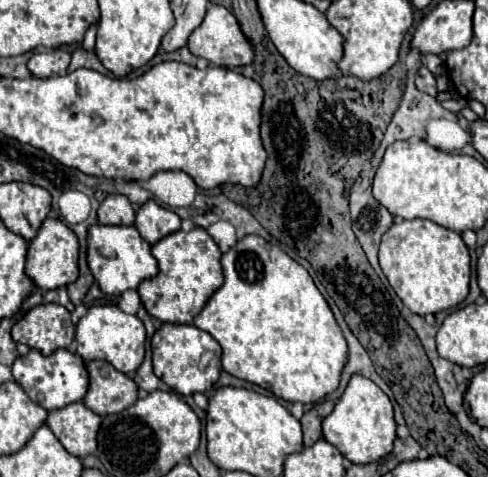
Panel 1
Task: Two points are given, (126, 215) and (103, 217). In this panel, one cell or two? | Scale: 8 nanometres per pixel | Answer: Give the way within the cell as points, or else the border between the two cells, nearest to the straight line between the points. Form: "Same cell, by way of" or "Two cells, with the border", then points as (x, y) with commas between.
Same cell, by way of (123, 212), (111, 216)

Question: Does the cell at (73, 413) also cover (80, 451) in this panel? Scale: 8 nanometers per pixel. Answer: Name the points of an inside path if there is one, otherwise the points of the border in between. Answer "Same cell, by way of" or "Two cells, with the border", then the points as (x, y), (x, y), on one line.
Same cell, by way of (69, 433), (80, 441)

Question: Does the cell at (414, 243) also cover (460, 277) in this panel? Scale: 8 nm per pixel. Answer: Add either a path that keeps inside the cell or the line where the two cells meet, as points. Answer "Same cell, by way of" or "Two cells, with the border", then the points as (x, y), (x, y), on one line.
Same cell, by way of (422, 260), (449, 285)

